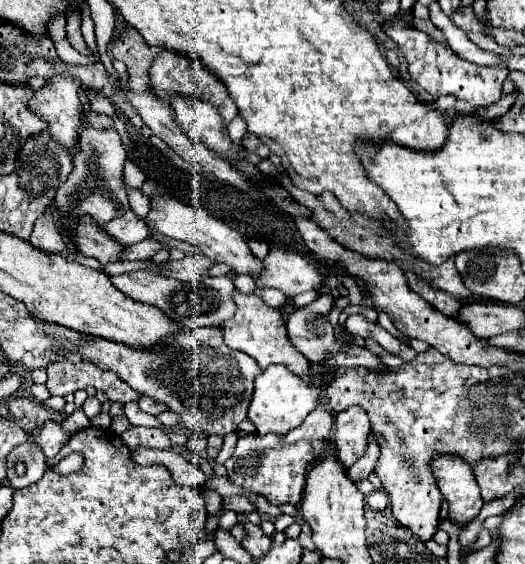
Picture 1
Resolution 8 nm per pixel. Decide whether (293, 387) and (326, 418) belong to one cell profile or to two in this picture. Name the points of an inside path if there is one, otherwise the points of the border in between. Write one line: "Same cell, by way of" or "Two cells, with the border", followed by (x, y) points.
Two cells, with the border (283, 437), (289, 430), (300, 426), (305, 421), (305, 418), (321, 402)

